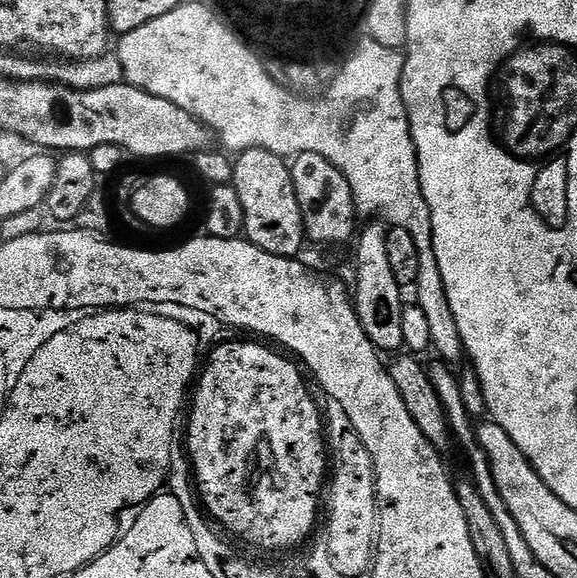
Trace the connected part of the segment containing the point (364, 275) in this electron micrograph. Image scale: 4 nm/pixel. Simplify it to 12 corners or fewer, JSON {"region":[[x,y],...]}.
{"region":[[387,228],[357,236],[354,312],[379,352],[404,341],[404,289],[388,266]]}

